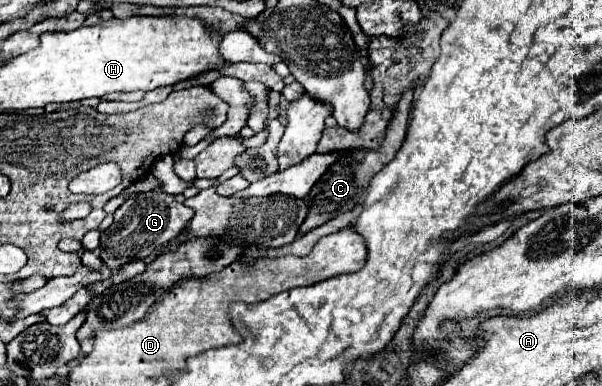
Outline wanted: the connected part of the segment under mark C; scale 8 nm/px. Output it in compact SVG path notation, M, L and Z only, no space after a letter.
M408 89L406 93L402 93L402 99L400 103L396 105L396 111L394 111L394 117L386 129L386 137L382 141L382 145L378 149L366 149L364 151L364 159L362 159L362 149L348 149L348 151L342 151L338 161L334 161L334 165L330 165L330 169L314 183L314 187L310 189L310 195L308 195L308 201L310 201L310 207L308 207L308 217L306 221L302 223L300 227L300 235L308 233L310 229L314 227L320 227L324 225L326 221L334 219L336 215L344 213L344 211L350 211L360 199L362 195L366 193L366 187L370 183L370 179L384 167L388 165L394 155L398 153L398 149L402 147L404 143L404 135L406 135L406 125L408 125L408 115L410 115L410 105L412 105L412 97L414 97L414 91Z

